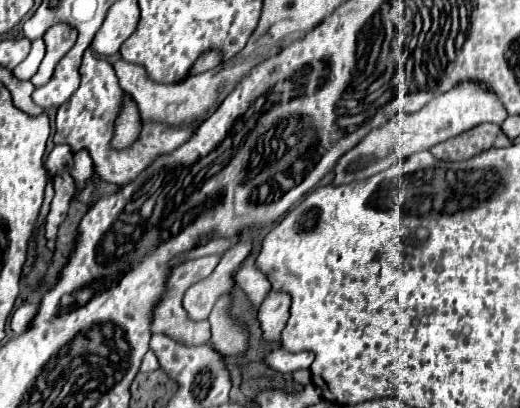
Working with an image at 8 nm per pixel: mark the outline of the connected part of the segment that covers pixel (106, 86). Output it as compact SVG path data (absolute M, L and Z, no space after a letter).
M87 49L81 65L81 85L73 93L73 97L57 109L53 141L67 143L73 153L89 149L89 155L93 159L93 169L97 169L97 177L101 177L101 181L109 181L115 185L125 185L127 181L133 181L137 173L141 173L151 165L153 159L157 159L163 153L171 153L173 149L183 145L193 135L193 131L215 111L215 107L211 107L199 121L187 127L169 127L165 123L143 123L141 137L137 137L137 141L129 149L117 153L117 149L109 149L109 141L113 139L113 121L117 119L117 113L121 113L121 105L123 105L123 89L117 83L113 67L107 61L97 59L93 51Z

